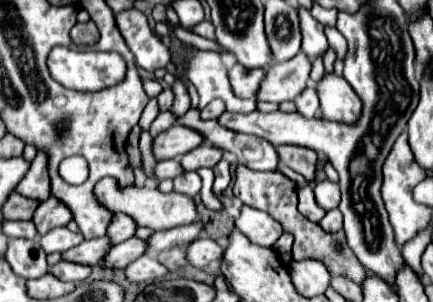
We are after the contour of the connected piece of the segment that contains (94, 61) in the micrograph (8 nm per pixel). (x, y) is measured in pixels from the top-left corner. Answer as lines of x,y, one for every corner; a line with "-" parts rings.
55,47
49,53
47,67
51,77
61,83
67,89
73,91
85,91
85,93
95,93
103,91
107,87
113,87
125,79
127,65
125,59
119,53
97,53
97,51
73,51
69,47

